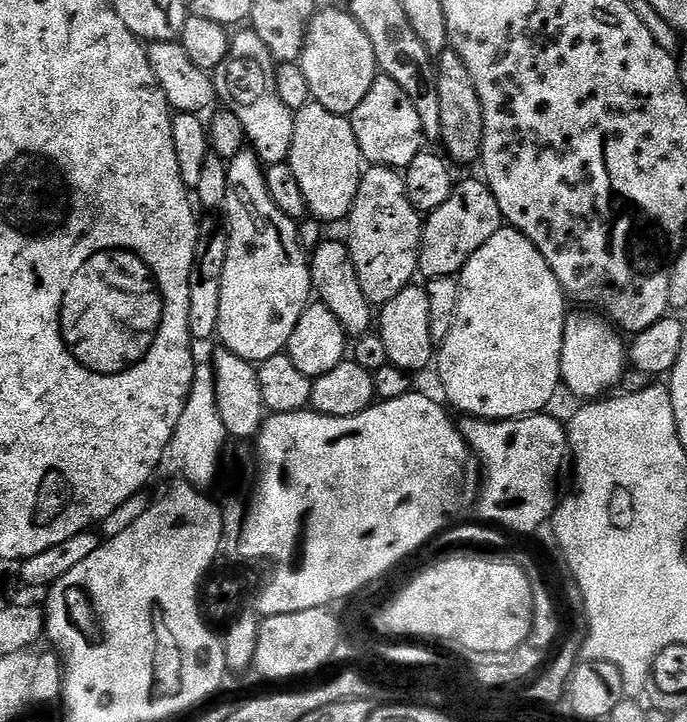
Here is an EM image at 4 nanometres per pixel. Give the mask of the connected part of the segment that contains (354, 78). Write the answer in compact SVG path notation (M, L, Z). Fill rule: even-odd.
M321 7L313 16L308 24L308 33L298 63L302 74L306 74L306 83L310 85L312 100L326 106L326 110L339 116L351 117L352 112L358 110L358 105L362 103L362 98L366 98L366 93L378 75L374 46L370 46L370 38L366 38L366 30L358 26L351 11L344 9L343 12L340 8Z

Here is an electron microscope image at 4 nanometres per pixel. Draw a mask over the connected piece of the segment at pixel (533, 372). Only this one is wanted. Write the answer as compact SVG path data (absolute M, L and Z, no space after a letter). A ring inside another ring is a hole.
M505 226L489 238L458 273L460 293L458 310L450 326L450 334L439 345L434 368L440 371L440 384L448 395L447 403L464 412L465 417L482 420L516 420L519 416L535 416L556 396L561 387L560 363L564 341L564 287L554 278L554 270L542 254L517 228Z

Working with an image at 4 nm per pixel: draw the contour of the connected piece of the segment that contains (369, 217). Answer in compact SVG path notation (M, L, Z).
M372 166L361 175L346 227L346 243L352 252L354 270L358 270L362 282L362 294L366 294L373 306L390 302L394 294L417 279L422 216L410 202L403 175L397 169Z

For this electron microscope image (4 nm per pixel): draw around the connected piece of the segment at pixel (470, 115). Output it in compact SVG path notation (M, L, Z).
M450 46L435 57L434 63L440 103L439 143L444 144L443 151L449 161L457 165L458 163L475 165L479 161L480 151L484 145L484 115L478 90L474 90L474 82L470 78L470 70L466 70L466 62L462 62L460 55Z

